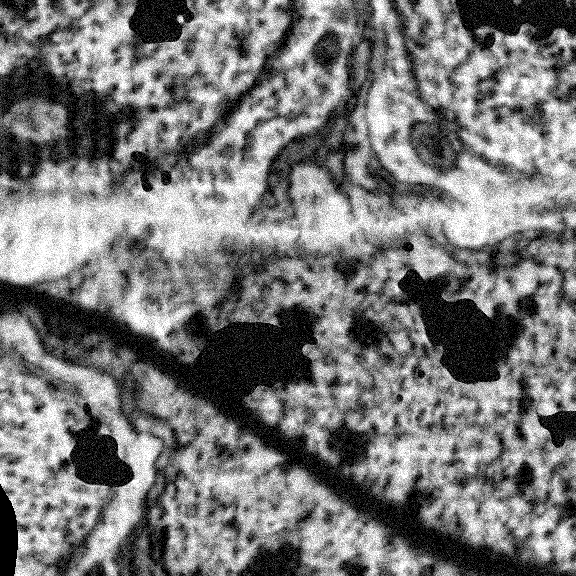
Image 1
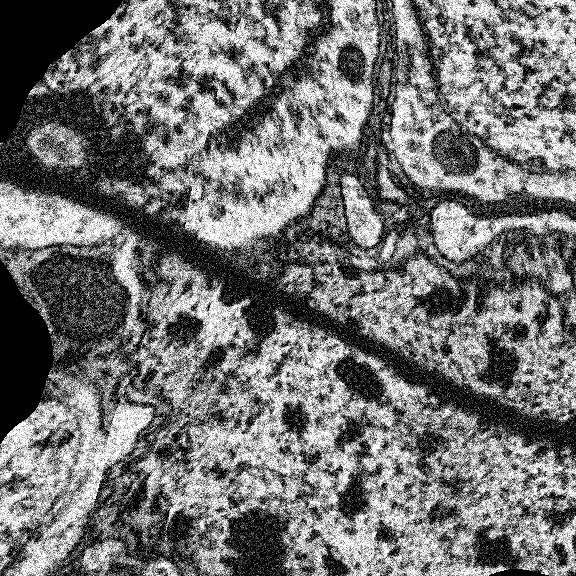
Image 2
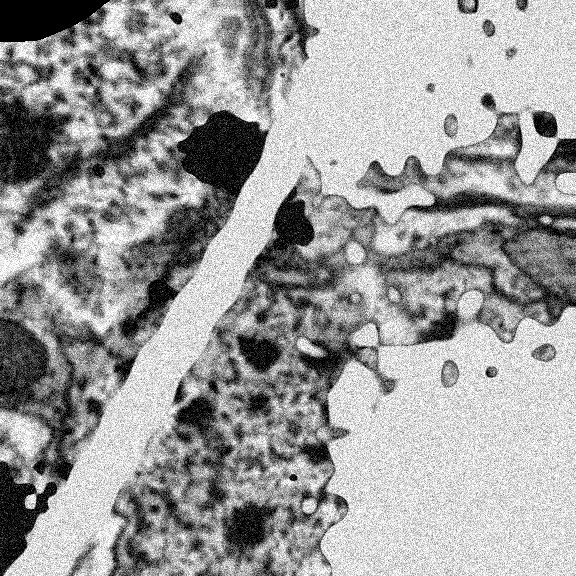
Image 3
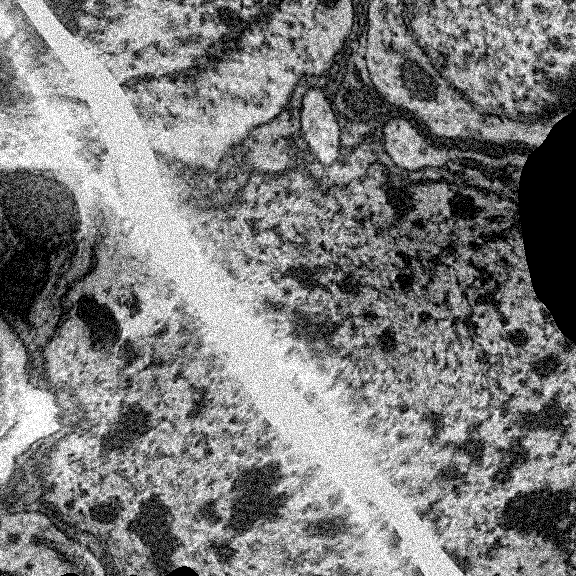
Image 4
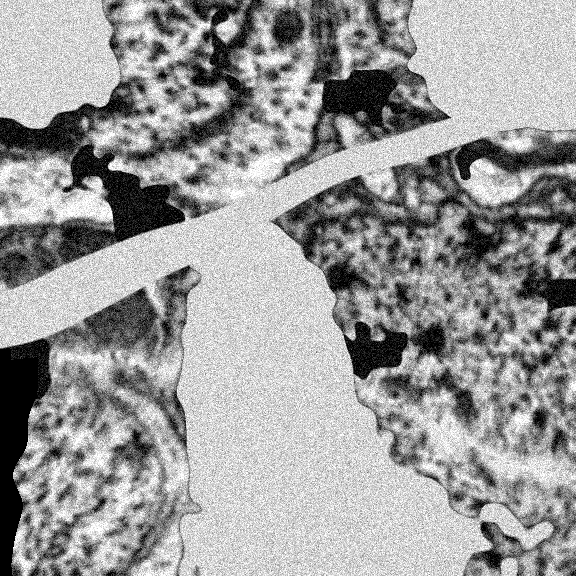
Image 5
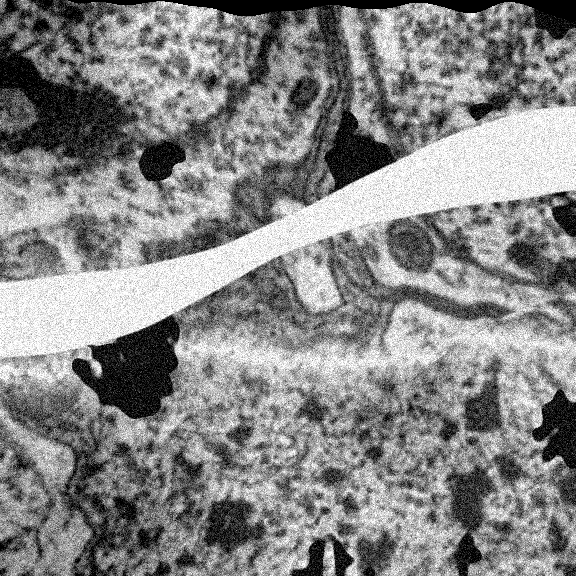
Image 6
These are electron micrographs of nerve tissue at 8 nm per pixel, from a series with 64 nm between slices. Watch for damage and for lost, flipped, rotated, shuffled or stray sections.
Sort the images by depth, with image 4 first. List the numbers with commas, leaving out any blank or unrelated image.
4, 5, 2, 1, 3, 6

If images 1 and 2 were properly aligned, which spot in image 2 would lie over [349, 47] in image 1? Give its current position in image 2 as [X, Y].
[372, 61]

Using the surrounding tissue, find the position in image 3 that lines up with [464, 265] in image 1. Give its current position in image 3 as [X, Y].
[397, 272]

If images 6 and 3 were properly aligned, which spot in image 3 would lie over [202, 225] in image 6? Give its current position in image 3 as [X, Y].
[167, 211]

